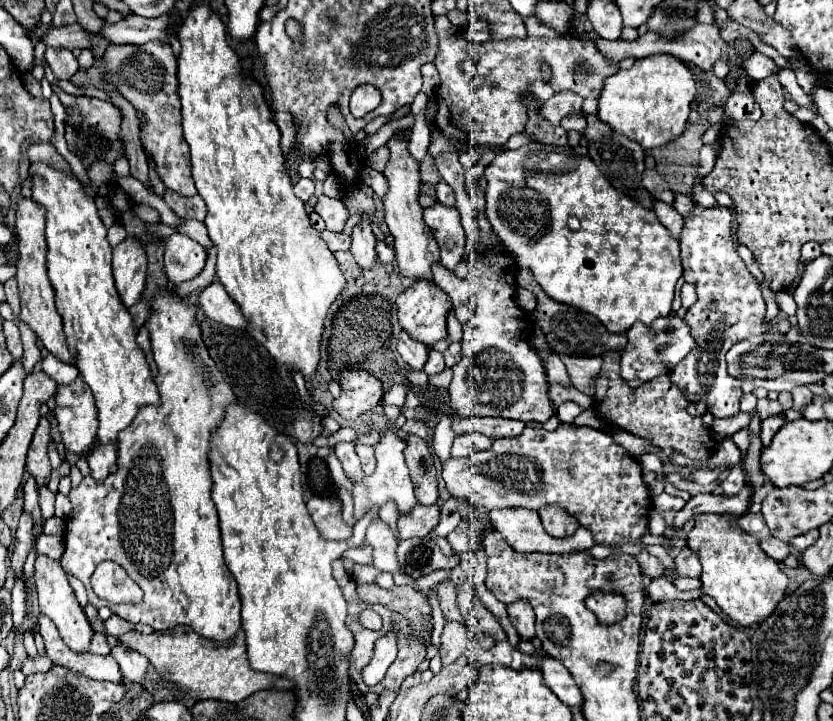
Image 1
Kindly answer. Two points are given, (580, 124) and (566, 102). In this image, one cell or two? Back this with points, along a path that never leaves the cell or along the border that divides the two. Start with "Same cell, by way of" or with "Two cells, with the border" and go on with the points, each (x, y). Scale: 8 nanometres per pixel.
Two cells, with the border (560, 125), (562, 118), (567, 117), (568, 114), (580, 113), (581, 111)

